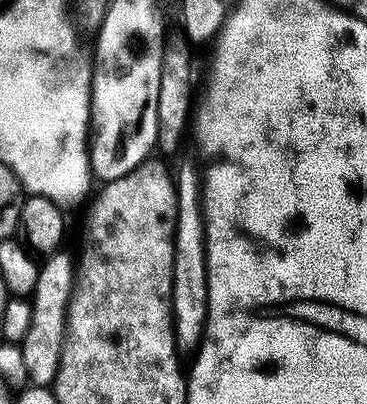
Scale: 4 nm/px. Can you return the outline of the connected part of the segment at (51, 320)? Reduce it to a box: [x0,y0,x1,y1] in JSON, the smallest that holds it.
[19,251,74,387]

